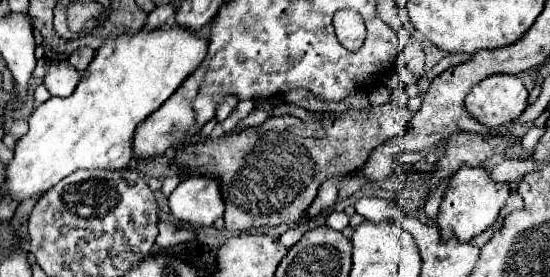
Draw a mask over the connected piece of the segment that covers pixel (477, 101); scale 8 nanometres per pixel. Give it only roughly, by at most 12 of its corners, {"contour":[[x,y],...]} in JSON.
{"contour":[[516,75],[476,83],[466,109],[484,125],[500,127],[528,107]]}

